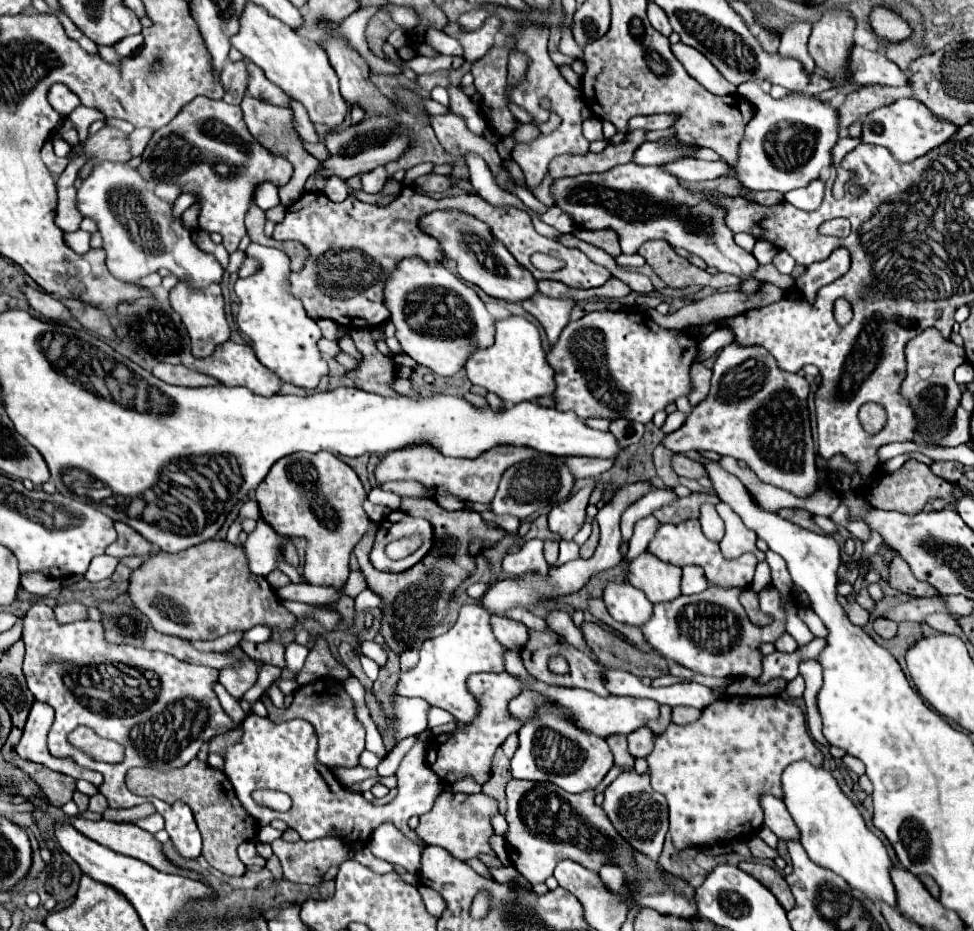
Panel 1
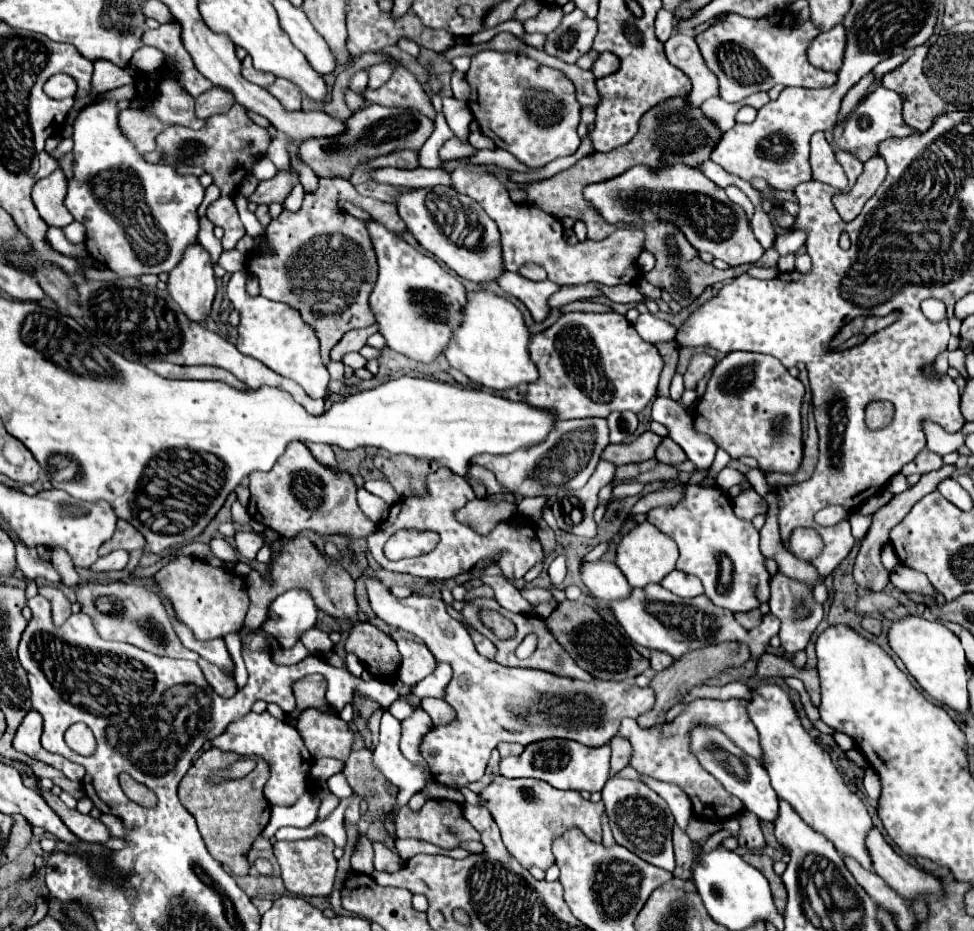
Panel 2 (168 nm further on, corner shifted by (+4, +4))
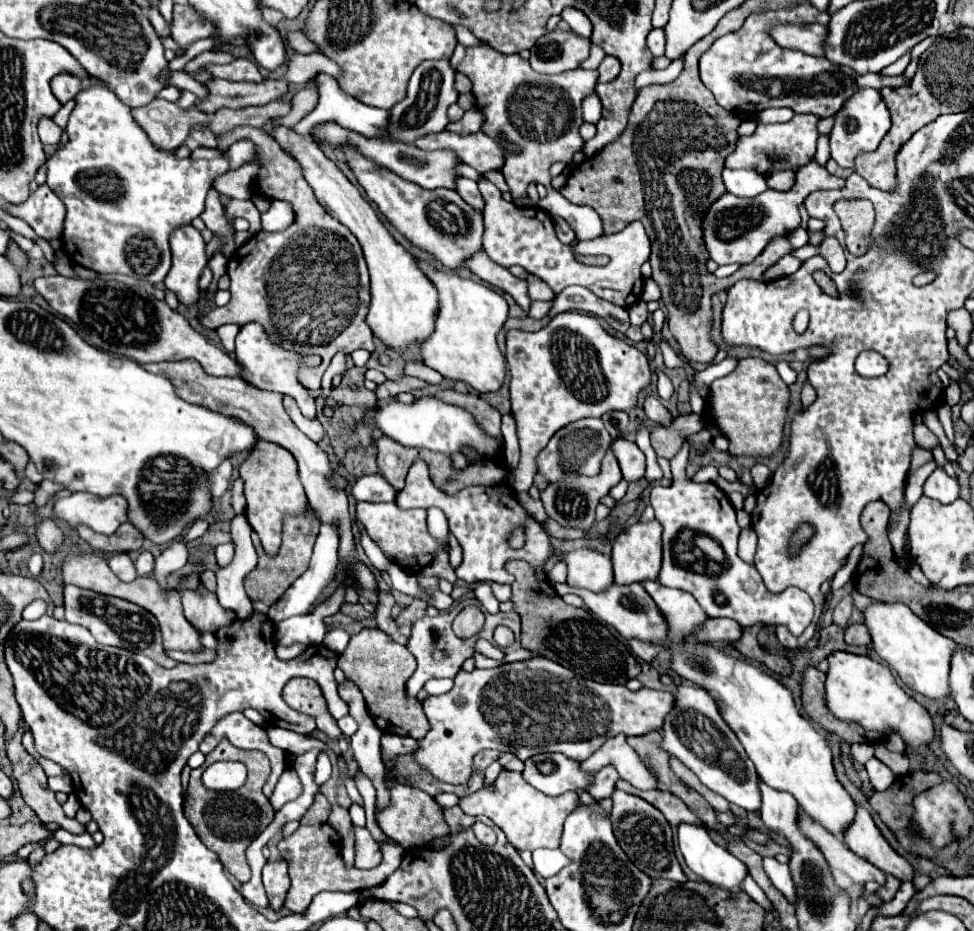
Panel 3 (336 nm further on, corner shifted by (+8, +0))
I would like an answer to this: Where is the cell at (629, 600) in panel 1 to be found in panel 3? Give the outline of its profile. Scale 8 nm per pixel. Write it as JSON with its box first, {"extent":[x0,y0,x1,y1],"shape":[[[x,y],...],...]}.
{"extent":[560,549,614,591],"shape":[[[574,549],[560,555],[568,565],[568,585],[590,591],[604,591],[614,583],[610,557],[594,549]]]}

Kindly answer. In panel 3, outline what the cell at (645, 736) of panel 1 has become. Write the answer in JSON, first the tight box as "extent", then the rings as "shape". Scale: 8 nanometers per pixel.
{"extent":[586,767,618,801],"shape":[[[604,767],[602,771],[598,771],[594,775],[592,787],[586,787],[586,791],[594,797],[594,801],[600,801],[600,799],[606,799],[606,797],[610,797],[614,793],[616,781],[618,781],[616,769],[614,767]]]}

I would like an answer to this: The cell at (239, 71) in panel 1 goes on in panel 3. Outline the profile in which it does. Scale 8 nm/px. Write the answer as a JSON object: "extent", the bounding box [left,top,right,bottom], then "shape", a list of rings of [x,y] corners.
{"extent":[132,99,212,149],"shape":[[[154,99],[144,107],[132,109],[132,115],[160,149],[178,149],[186,141],[192,125],[212,119],[196,105],[184,111],[176,103],[164,99]]]}

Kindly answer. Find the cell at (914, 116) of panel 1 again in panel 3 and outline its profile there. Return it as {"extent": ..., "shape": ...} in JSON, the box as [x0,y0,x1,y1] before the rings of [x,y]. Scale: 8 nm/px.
{"extent":[830,89,890,167],"shape":[[[858,89],[852,97],[848,97],[842,105],[842,109],[836,113],[834,119],[834,129],[830,135],[830,149],[832,149],[832,159],[840,167],[854,167],[854,157],[860,151],[874,151],[884,135],[890,129],[890,111],[886,103],[882,101],[880,93],[876,89]]]}

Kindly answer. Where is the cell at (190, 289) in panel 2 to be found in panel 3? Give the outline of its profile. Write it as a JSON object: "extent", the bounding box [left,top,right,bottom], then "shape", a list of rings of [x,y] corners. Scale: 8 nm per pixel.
{"extent":[164,225,206,305],"shape":[[[192,225],[176,227],[170,235],[172,249],[172,269],[164,279],[164,285],[176,293],[178,301],[192,305],[200,297],[198,279],[200,271],[206,267],[206,247],[198,229]]]}

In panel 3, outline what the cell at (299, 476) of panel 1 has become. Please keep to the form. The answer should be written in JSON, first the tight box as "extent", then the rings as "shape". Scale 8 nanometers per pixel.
{"extent":[240,439,308,557],"shape":[[[260,439],[260,443],[256,445],[256,451],[252,455],[248,455],[246,461],[240,465],[240,477],[244,479],[244,493],[246,493],[246,501],[248,501],[246,517],[252,525],[252,529],[258,533],[266,555],[274,557],[280,549],[282,517],[286,513],[296,513],[296,511],[300,513],[308,505],[304,487],[300,483],[296,459],[292,459],[292,453],[288,453],[280,445]]]}

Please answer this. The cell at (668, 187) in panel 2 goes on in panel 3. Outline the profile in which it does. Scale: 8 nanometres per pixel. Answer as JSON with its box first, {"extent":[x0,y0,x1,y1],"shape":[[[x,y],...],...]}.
{"extent":[704,161,844,265],"shape":[[[812,161],[804,167],[800,167],[800,171],[796,171],[796,185],[786,193],[768,189],[750,199],[742,199],[742,197],[730,195],[730,193],[722,195],[704,217],[704,241],[706,241],[706,249],[710,253],[710,259],[714,259],[720,265],[750,263],[764,251],[764,247],[774,237],[786,237],[788,233],[792,233],[794,229],[800,227],[802,219],[800,219],[798,207],[804,203],[804,199],[812,191],[842,189],[842,187],[844,187],[844,179],[830,175],[826,171],[826,167]]]}

